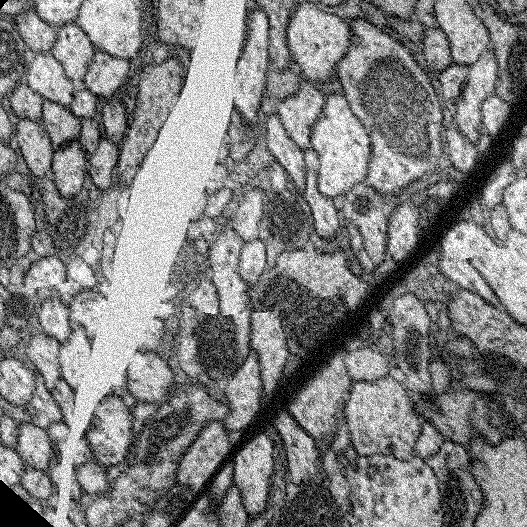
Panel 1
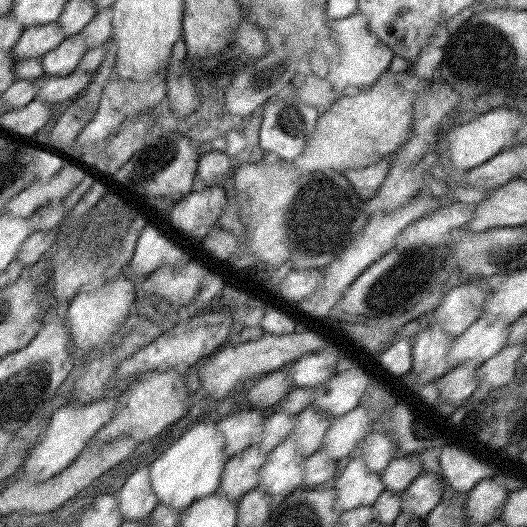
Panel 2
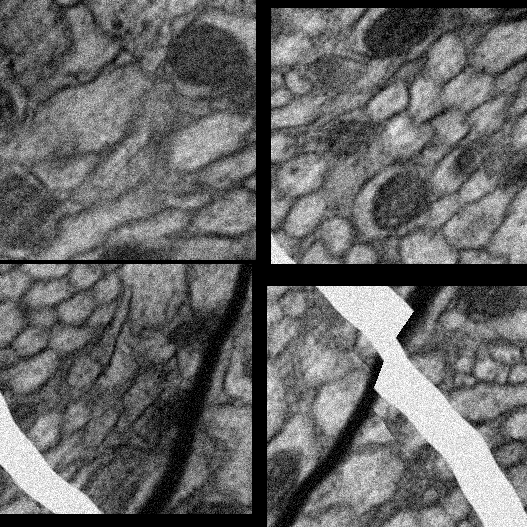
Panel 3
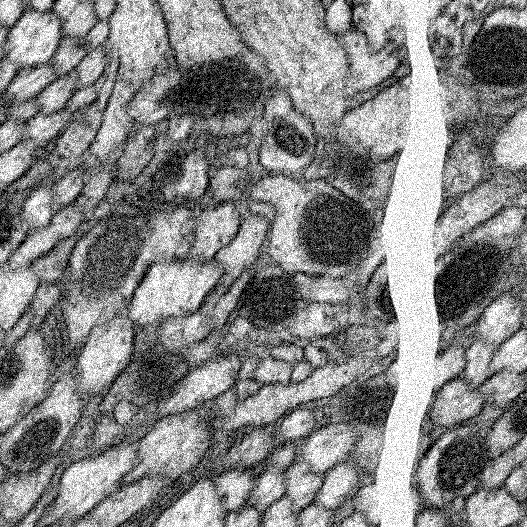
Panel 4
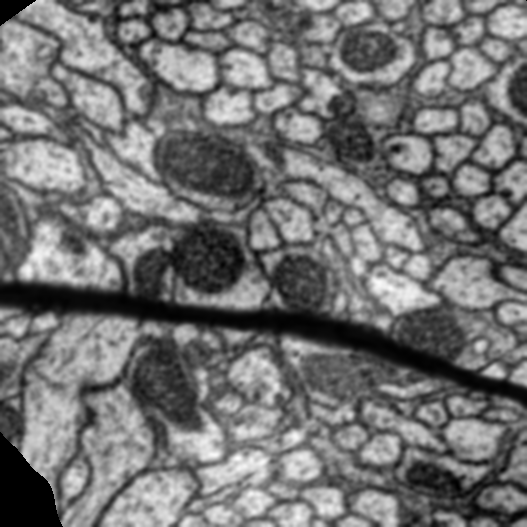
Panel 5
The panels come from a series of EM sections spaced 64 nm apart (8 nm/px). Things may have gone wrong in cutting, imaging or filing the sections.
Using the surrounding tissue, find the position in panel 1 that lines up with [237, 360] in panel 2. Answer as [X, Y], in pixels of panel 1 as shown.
[158, 110]

